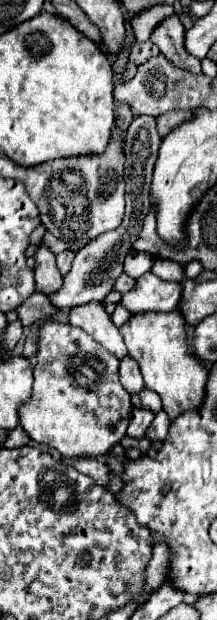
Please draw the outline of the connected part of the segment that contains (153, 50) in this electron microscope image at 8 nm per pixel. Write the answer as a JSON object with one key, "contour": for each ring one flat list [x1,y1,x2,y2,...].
{"contour":[[145,41,145,43,135,43,131,49,129,49,129,57,139,65,143,63,147,57,151,55,157,55,159,53,159,47,153,45,151,41]]}

